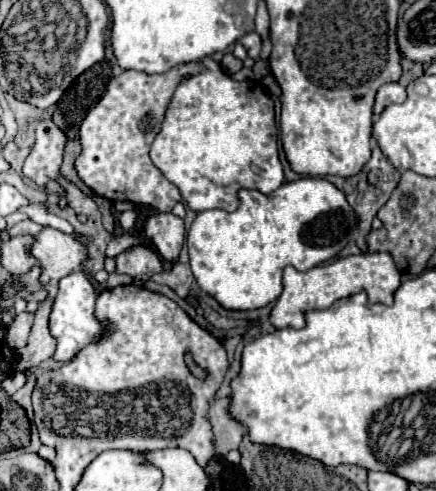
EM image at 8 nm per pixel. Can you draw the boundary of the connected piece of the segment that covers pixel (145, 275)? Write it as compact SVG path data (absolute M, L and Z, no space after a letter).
M133 246L115 258L117 274L129 274L135 284L143 286L153 274L163 272L159 254L147 246Z

